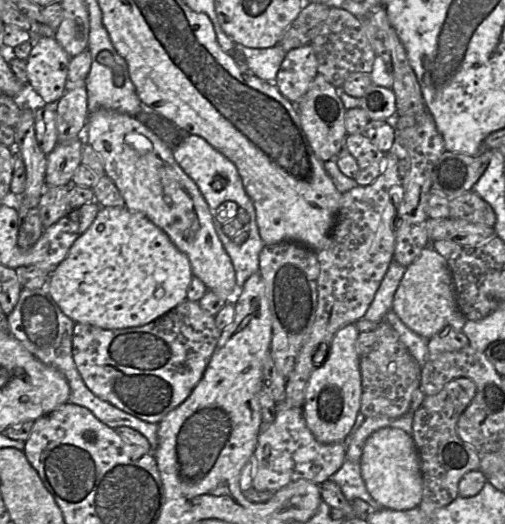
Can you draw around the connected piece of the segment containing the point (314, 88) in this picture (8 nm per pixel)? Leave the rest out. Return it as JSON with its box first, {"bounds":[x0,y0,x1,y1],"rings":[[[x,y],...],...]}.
{"bounds":[295,74,347,163],"rings":[[[317,74],[307,92],[295,104],[307,141],[317,159],[323,163],[336,159],[344,148],[344,140],[347,136],[346,109],[339,97],[339,90],[333,87],[322,75]]]}

